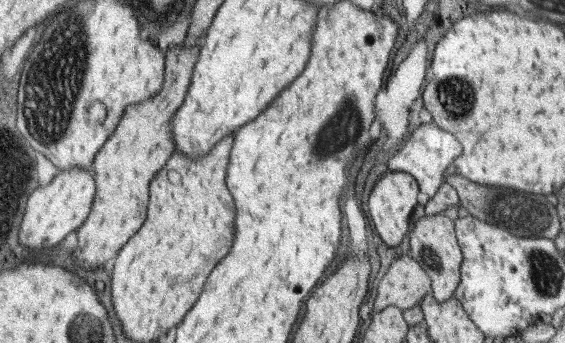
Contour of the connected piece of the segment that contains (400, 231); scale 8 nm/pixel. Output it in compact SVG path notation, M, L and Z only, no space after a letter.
M390 171L380 175L370 190L368 201L366 201L366 211L370 222L374 224L382 240L388 246L394 246L394 250L397 250L403 238L410 232L410 217L418 204L416 197L419 191L419 184L412 175L406 172Z

